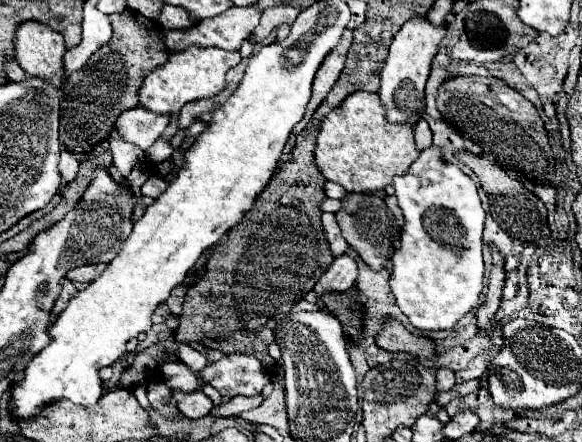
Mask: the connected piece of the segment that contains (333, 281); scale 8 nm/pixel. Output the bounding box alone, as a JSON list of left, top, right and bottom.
[315,253,357,297]

